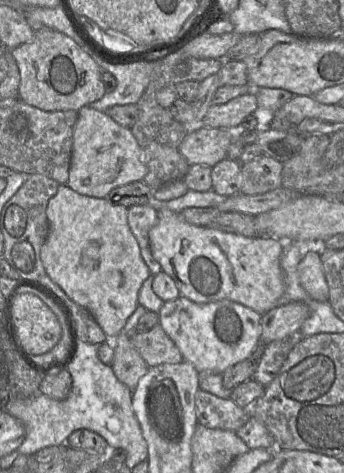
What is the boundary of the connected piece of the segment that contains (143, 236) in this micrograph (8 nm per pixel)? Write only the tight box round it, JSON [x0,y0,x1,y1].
[128,205,162,275]

